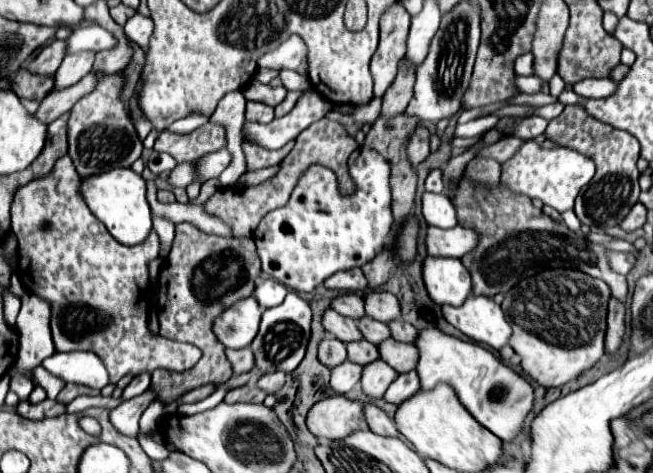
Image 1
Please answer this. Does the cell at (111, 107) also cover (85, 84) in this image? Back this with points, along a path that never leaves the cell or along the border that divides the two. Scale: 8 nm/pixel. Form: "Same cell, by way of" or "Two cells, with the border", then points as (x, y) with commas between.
Two cells, with the border (69, 113), (72, 107), (75, 107), (75, 104), (84, 95), (87, 95), (94, 89), (98, 82), (98, 75)

